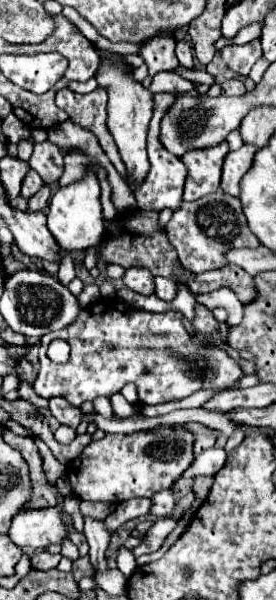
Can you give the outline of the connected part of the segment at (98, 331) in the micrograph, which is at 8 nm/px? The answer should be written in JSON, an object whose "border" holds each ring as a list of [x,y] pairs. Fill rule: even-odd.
{"border":[[[104,298],[88,308],[84,308],[78,318],[64,330],[50,332],[40,340],[40,370],[34,382],[34,390],[42,398],[62,396],[72,406],[80,406],[86,400],[94,400],[98,396],[112,396],[120,392],[120,388],[128,382],[134,382],[138,388],[138,398],[142,404],[164,404],[170,400],[180,400],[190,396],[202,388],[224,388],[232,386],[242,376],[240,368],[234,368],[234,358],[226,354],[222,348],[204,348],[196,340],[192,340],[182,324],[180,312],[164,312],[154,314],[146,310],[136,310],[118,298]],[[64,338],[72,346],[70,360],[66,364],[54,364],[46,356],[46,348],[52,340]]]}

